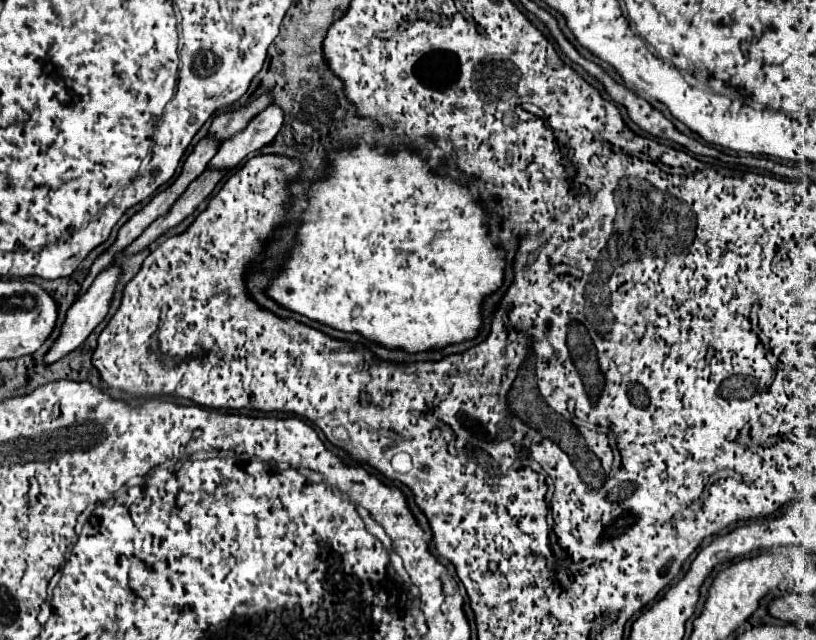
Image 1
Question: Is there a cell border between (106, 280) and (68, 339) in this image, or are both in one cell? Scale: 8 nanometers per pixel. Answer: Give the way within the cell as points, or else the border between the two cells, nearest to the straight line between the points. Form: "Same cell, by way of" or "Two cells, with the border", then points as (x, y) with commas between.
Same cell, by way of (69, 334)

